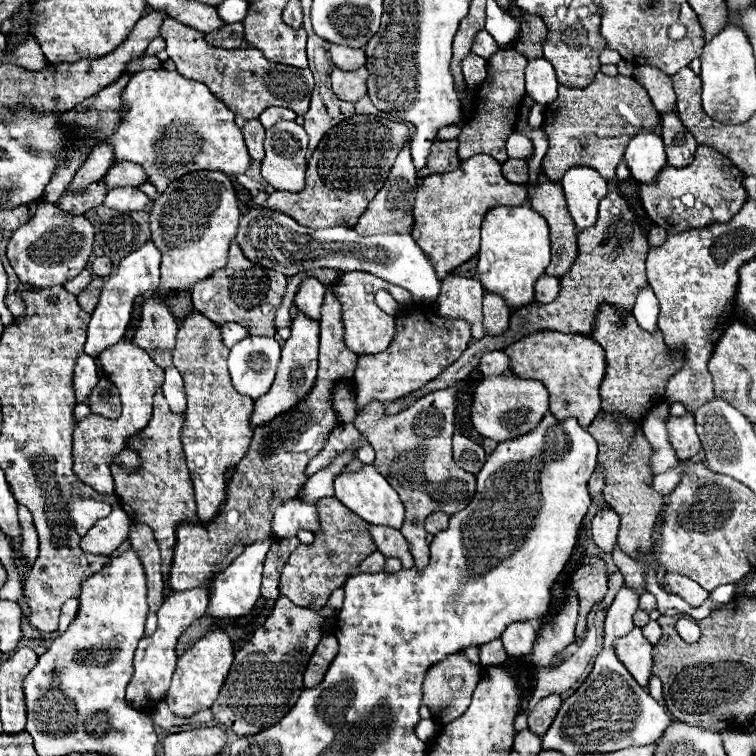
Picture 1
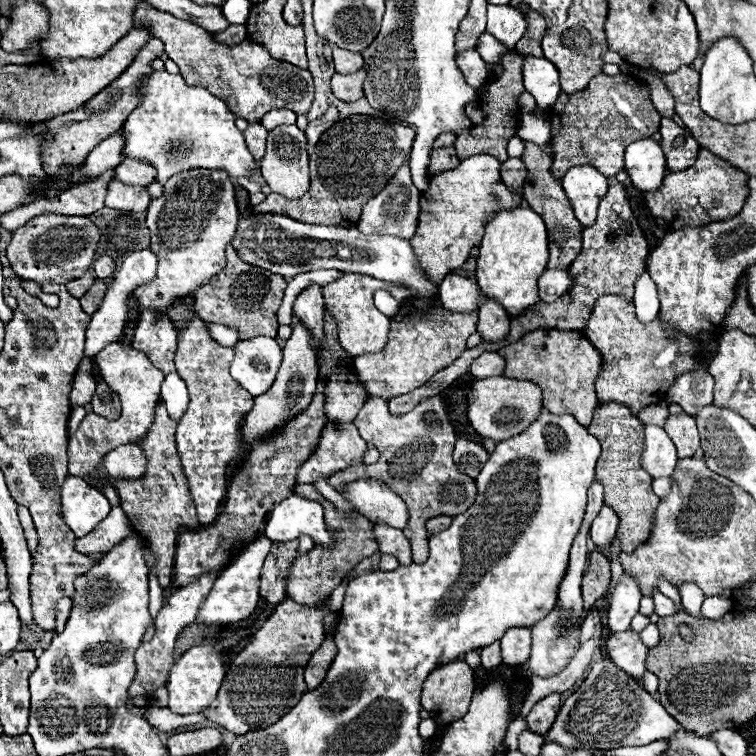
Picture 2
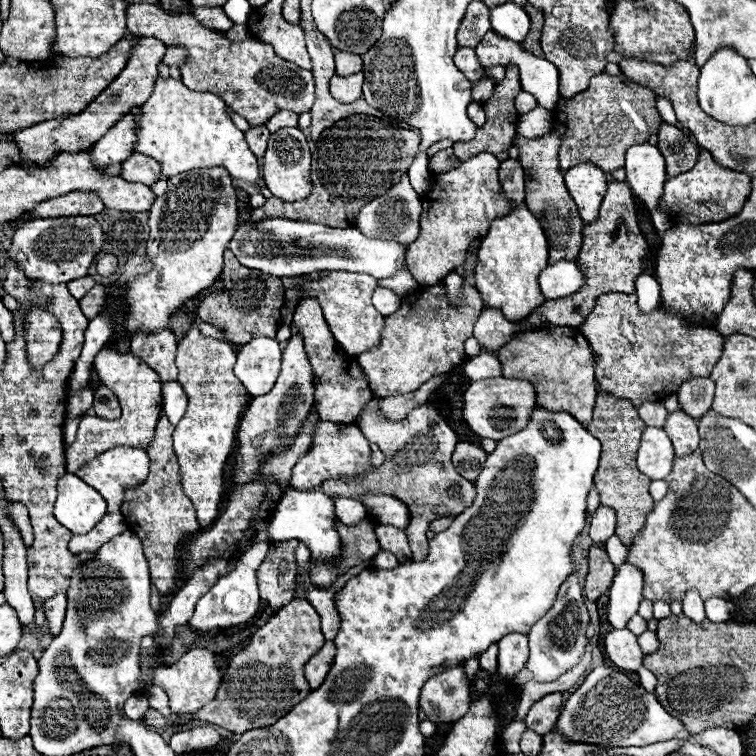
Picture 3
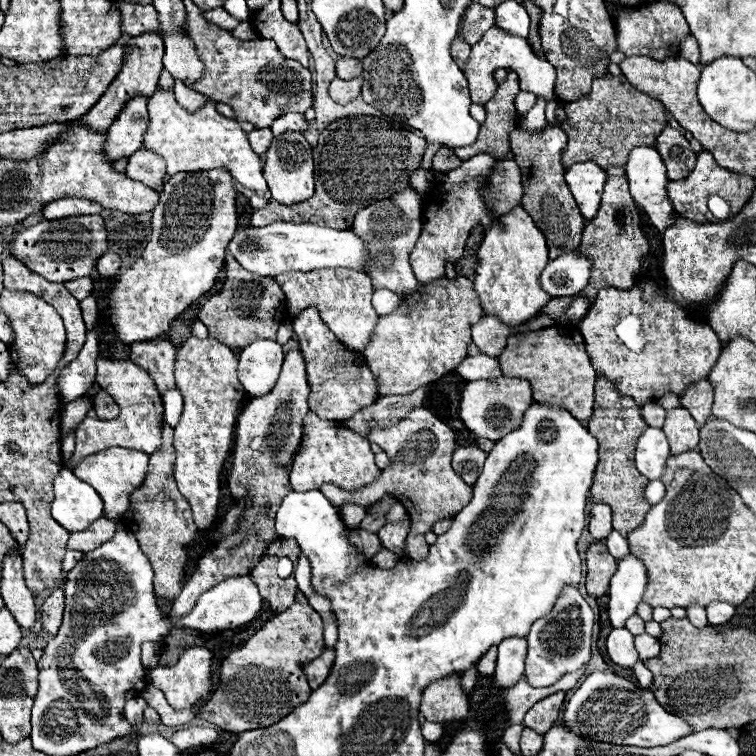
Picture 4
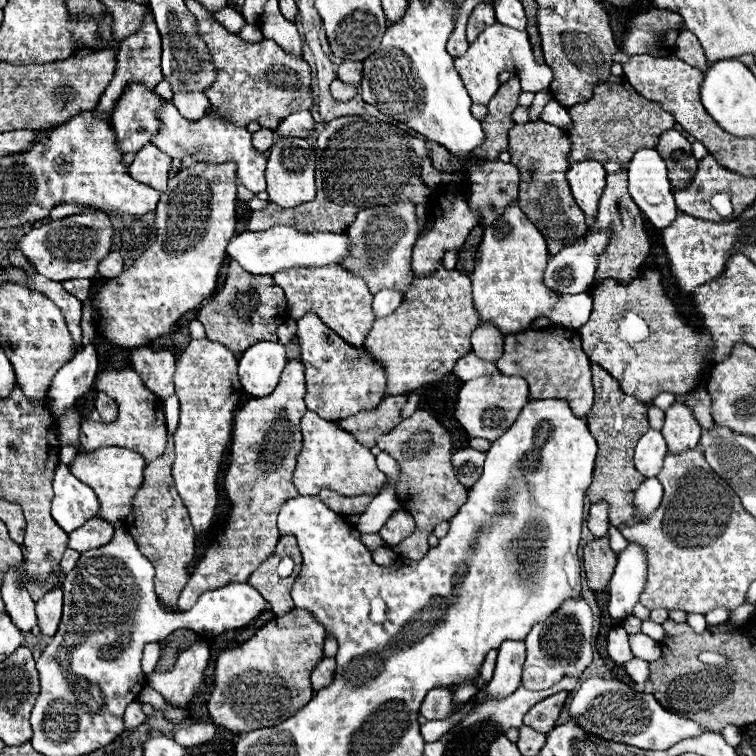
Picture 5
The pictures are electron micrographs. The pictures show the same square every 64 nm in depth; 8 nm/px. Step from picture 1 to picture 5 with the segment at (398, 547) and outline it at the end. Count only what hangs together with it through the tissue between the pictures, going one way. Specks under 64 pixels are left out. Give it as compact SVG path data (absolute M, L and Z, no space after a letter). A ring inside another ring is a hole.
M400 508L388 518L384 528L380 530L380 536L388 546L396 546L400 544L400 540L408 538L414 532L414 528L414 518L404 508Z

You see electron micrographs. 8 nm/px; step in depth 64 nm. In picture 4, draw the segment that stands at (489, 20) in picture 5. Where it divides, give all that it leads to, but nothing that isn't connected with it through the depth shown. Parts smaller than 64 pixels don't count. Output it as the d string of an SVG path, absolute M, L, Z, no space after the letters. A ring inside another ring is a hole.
M472 4L466 12L466 20L462 24L462 38L468 44L476 44L476 40L494 26L494 10L482 4Z

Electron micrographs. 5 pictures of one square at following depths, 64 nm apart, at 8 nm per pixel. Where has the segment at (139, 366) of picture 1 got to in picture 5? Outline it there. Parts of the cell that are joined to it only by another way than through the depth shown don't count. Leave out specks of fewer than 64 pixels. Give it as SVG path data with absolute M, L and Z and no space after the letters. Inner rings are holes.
M132 368L104 370L98 374L96 386L98 386L98 390L102 390L104 394L118 402L120 414L110 424L108 422L92 422L92 420L84 422L80 428L82 450L88 452L88 450L104 448L104 446L120 446L120 448L128 448L132 452L142 454L146 462L152 462L160 454L164 454L168 430L166 430L164 412L162 412L162 402L144 386L142 378Z

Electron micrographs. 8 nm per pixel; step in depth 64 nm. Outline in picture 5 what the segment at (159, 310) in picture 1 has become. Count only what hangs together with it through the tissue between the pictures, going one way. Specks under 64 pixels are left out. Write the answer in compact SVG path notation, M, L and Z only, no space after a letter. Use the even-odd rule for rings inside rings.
M148 346L132 350L132 368L160 400L174 394L174 364L176 358L170 350L154 352Z

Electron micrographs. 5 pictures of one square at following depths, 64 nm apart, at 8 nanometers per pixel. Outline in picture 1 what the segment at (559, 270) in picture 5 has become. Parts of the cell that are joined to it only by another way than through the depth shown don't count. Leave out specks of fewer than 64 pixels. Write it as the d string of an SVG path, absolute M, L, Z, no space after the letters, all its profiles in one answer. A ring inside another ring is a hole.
M542 274L536 282L536 296L534 300L536 302L550 302L554 296L558 296L560 292L560 278L558 276L548 276L548 274Z

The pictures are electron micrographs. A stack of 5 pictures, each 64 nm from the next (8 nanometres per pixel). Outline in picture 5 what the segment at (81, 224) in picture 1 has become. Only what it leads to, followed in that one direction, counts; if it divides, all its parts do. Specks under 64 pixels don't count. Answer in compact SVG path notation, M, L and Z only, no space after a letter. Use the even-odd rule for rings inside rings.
M94 210L94 212L66 216L62 220L54 220L40 228L32 228L18 242L18 248L28 258L28 262L38 270L38 274L50 280L64 282L72 278L96 278L98 264L110 254L112 234L114 234L114 226L108 214Z

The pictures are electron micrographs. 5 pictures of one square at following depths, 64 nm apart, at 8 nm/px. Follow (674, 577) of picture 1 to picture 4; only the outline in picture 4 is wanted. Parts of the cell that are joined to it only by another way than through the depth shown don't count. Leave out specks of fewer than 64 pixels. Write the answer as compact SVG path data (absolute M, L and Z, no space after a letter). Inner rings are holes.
M690 606L690 608L686 608L686 616L688 616L688 620L690 620L696 628L704 628L704 624L708 624L708 620L706 620L706 610L700 608L700 606Z

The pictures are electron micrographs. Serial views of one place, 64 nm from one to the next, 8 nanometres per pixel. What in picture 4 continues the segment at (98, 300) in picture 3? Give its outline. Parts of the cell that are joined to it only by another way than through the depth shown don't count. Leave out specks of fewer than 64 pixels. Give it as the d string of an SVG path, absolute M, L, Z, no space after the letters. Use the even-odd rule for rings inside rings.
M88 296L86 300L80 302L82 304L82 316L84 316L84 324L88 330L92 330L92 326L96 324L98 320L98 302L96 302L96 296Z

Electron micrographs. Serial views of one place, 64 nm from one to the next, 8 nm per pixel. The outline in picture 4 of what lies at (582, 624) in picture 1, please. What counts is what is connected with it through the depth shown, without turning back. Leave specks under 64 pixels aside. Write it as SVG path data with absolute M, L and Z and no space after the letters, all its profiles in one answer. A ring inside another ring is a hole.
M598 540L586 550L586 590L590 596L598 598L604 596L612 578L612 572L616 572L616 558L608 552L606 542Z

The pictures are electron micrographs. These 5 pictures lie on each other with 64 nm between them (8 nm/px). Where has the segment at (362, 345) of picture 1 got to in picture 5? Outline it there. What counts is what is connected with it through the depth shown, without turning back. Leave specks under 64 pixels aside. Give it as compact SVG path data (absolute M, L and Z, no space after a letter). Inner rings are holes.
M338 264L316 266L316 268L290 268L290 270L272 274L272 278L286 292L288 314L292 320L300 320L304 314L313 312L348 344L352 346L364 344L364 338L370 332L370 326L374 322L374 314L370 308L372 294L368 292L368 286L362 278L346 272ZM340 300L348 300L348 304L332 304Z

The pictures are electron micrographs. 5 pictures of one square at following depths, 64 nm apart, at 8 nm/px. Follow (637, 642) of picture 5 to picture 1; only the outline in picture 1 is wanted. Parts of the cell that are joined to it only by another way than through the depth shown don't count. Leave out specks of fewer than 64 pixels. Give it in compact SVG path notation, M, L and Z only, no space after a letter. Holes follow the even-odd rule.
M652 620L642 628L642 632L650 644L656 644L662 635L660 625Z

